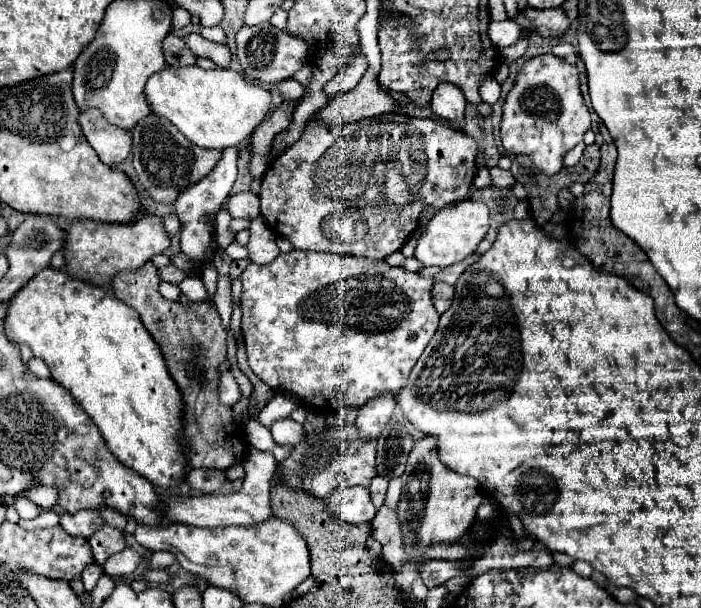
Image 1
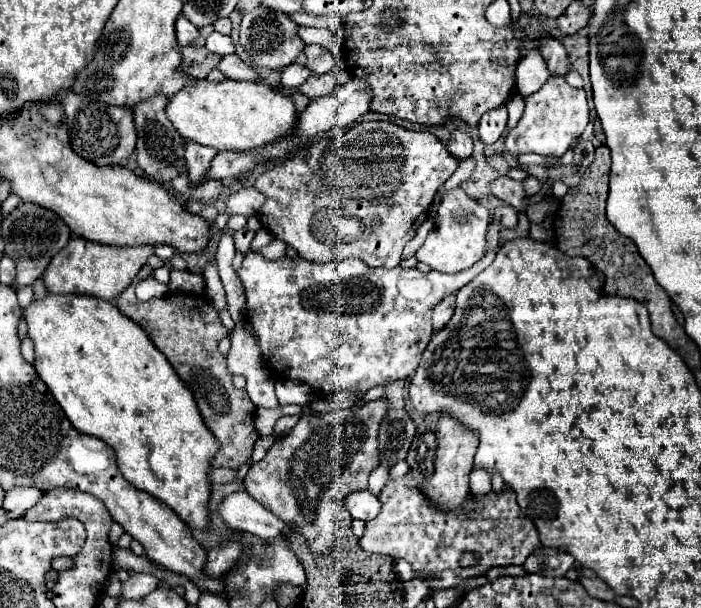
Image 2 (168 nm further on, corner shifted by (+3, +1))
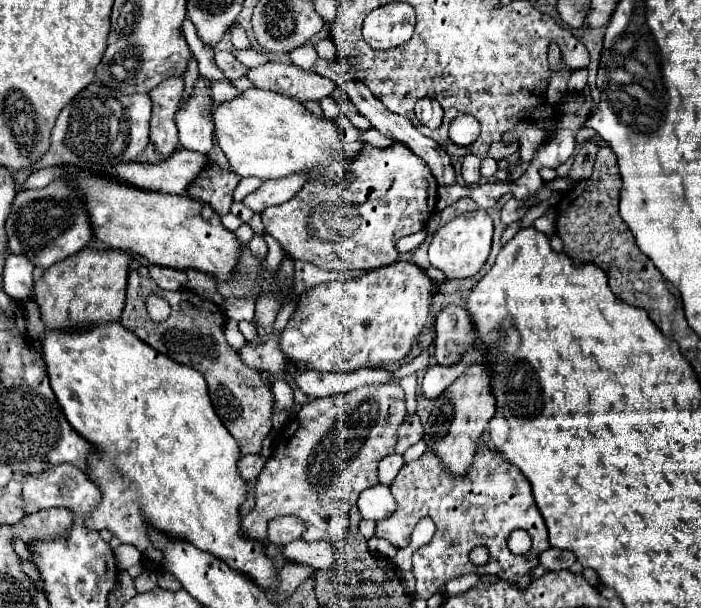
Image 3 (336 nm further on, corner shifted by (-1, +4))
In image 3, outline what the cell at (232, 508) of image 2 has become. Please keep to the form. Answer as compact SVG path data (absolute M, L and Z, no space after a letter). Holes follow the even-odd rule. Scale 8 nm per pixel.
M277 517L273 521L269 521L269 541L271 543L291 543L295 539L299 539L305 533L305 523L301 523L301 519L297 517Z

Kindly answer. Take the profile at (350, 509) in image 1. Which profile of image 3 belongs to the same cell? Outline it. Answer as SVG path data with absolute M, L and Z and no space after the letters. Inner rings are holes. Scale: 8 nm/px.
M375 485L361 493L357 507L363 519L381 521L387 519L387 515L393 515L393 511L397 509L397 501L393 499L387 485Z

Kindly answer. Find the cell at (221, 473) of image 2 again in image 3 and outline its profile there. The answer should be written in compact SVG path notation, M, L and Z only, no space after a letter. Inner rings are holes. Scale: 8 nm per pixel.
M245 455L239 461L239 471L241 471L243 479L255 481L259 477L261 469L265 467L265 463L267 463L267 457L263 457L263 455Z

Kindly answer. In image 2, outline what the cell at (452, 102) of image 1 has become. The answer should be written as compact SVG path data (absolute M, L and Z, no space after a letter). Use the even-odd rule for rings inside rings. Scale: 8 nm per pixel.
M453 130L449 140L447 140L447 150L457 156L459 160L469 158L473 152L473 140L465 130Z

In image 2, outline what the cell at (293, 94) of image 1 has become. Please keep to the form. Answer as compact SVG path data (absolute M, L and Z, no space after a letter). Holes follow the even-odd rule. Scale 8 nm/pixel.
M291 64L291 66L283 68L283 72L281 72L281 84L285 88L299 88L309 76L311 76L311 72L305 66Z

